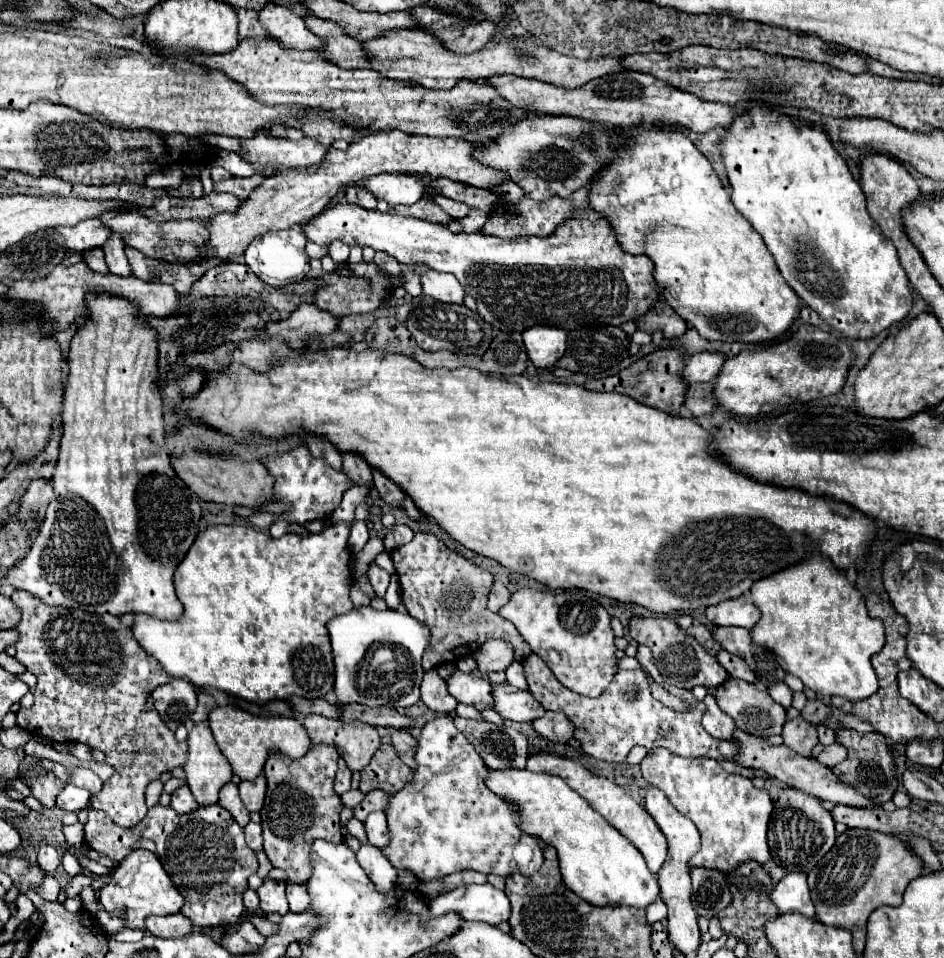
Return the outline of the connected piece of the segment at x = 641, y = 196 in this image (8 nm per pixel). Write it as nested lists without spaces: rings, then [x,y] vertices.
[[[628,127],[628,131],[632,135],[630,143],[628,143],[628,149],[620,151],[618,157],[602,173],[602,177],[598,181],[598,191],[590,191],[590,207],[594,211],[600,211],[612,223],[612,227],[618,233],[618,241],[620,241],[622,249],[626,249],[632,255],[636,255],[636,253],[642,255],[644,253],[644,255],[648,255],[652,259],[652,263],[654,263],[654,279],[656,279],[656,283],[660,287],[662,297],[666,299],[666,303],[686,323],[692,323],[694,329],[698,329],[698,333],[704,339],[712,339],[712,341],[742,341],[742,343],[754,343],[756,345],[756,343],[766,343],[766,341],[774,341],[774,339],[782,337],[792,327],[796,317],[800,315],[800,299],[798,299],[796,291],[780,275],[780,271],[778,271],[778,267],[774,263],[774,257],[766,249],[762,237],[736,211],[734,203],[730,201],[730,195],[722,187],[722,183],[720,183],[718,175],[714,173],[714,169],[710,167],[708,159],[694,147],[694,143],[686,135],[682,135],[682,131],[656,131],[656,127]]]

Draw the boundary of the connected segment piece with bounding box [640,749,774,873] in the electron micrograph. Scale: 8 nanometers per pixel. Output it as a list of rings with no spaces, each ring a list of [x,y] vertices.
[[[652,749],[640,763],[642,775],[648,783],[662,789],[668,801],[698,827],[702,837],[700,851],[690,859],[692,867],[716,869],[728,873],[734,865],[756,861],[766,865],[770,849],[766,843],[766,829],[772,813],[772,801],[766,789],[756,789],[750,779],[726,773],[718,761],[706,757],[684,759],[668,749]]]

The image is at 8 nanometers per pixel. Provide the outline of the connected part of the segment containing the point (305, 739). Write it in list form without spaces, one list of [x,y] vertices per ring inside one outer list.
[[[226,705],[210,711],[208,725],[222,755],[228,759],[232,771],[246,781],[262,775],[270,751],[276,749],[282,755],[288,755],[290,759],[300,759],[312,747],[304,725],[296,717],[254,717],[242,709]]]

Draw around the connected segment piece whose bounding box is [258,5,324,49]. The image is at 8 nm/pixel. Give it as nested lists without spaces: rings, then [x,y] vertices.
[[[266,5],[258,19],[270,37],[278,39],[284,47],[290,49],[322,49],[324,43],[314,37],[314,33],[304,25],[304,19],[292,13],[284,5]]]

